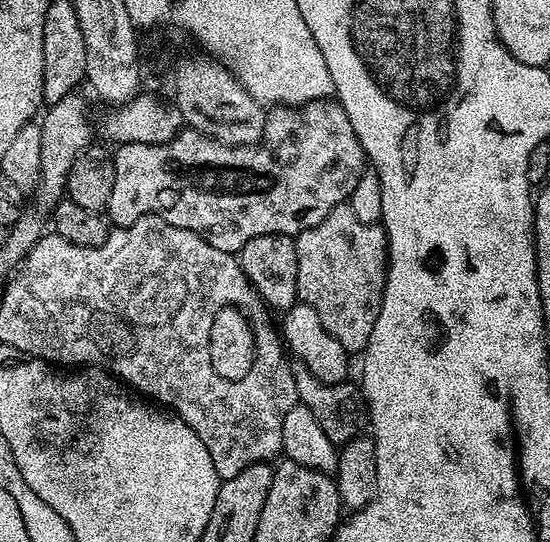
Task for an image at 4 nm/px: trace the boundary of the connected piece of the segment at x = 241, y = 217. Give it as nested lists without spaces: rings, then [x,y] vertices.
[[[326,99],[324,101],[309,101],[306,105],[300,107],[277,107],[272,110],[265,118],[265,130],[262,131],[259,143],[251,145],[224,145],[213,140],[212,137],[204,135],[202,132],[185,127],[181,129],[176,137],[164,142],[161,145],[148,145],[147,143],[131,143],[130,145],[121,143],[116,146],[112,154],[113,170],[115,171],[115,183],[111,191],[107,217],[114,226],[124,227],[135,223],[140,217],[161,217],[167,223],[175,227],[183,227],[195,235],[199,235],[211,247],[219,247],[219,251],[224,253],[240,254],[241,249],[248,241],[255,239],[259,235],[279,235],[287,233],[296,235],[307,231],[307,227],[315,227],[315,223],[323,223],[327,215],[336,205],[346,204],[349,196],[359,187],[359,179],[367,171],[367,158],[355,131],[351,127],[351,119],[347,119],[347,111],[335,99]]]

